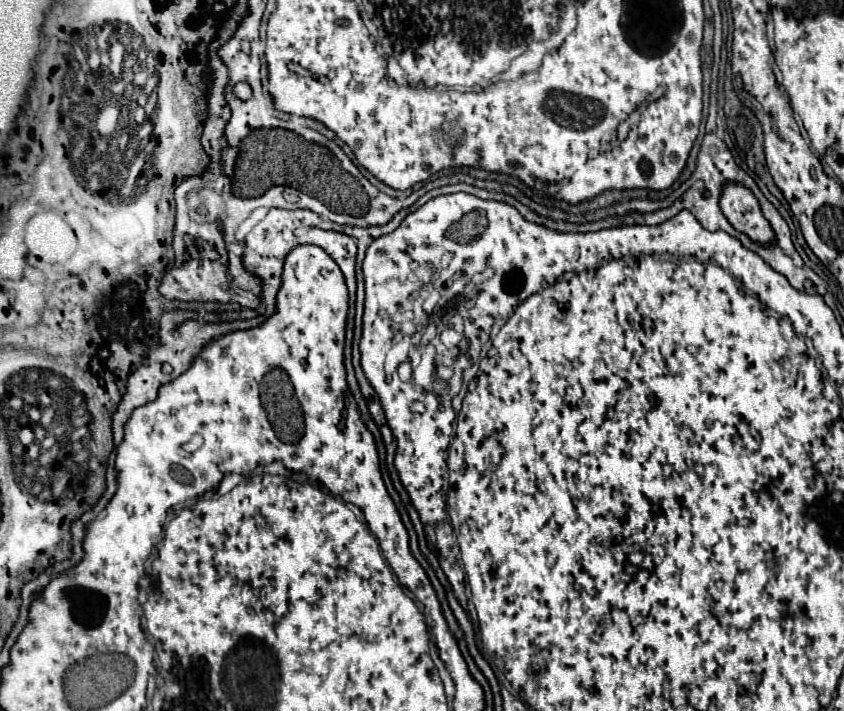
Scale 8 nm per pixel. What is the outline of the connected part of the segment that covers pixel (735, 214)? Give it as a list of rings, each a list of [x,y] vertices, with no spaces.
[[[726,184],[720,198],[720,208],[728,222],[736,230],[744,232],[752,242],[758,244],[776,242],[770,222],[762,216],[758,200],[754,198],[754,194],[750,194],[750,190],[746,190],[746,186]]]

